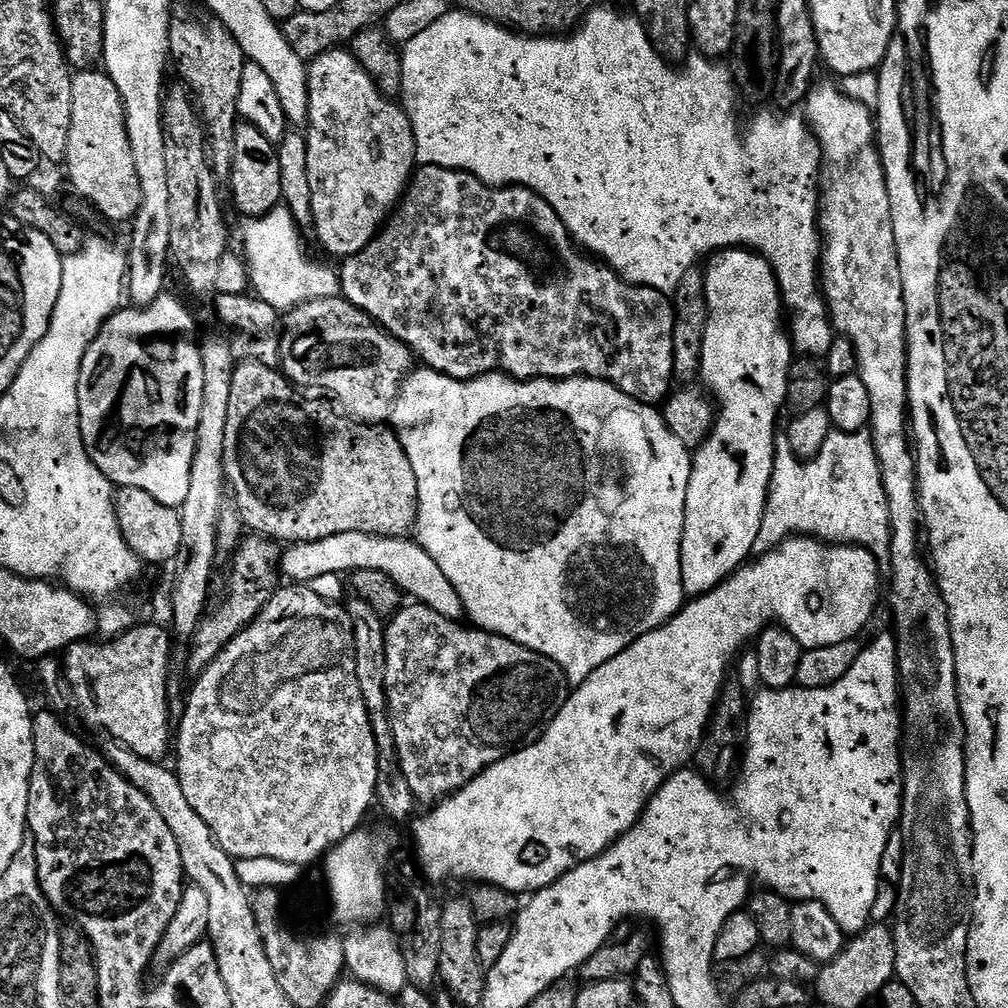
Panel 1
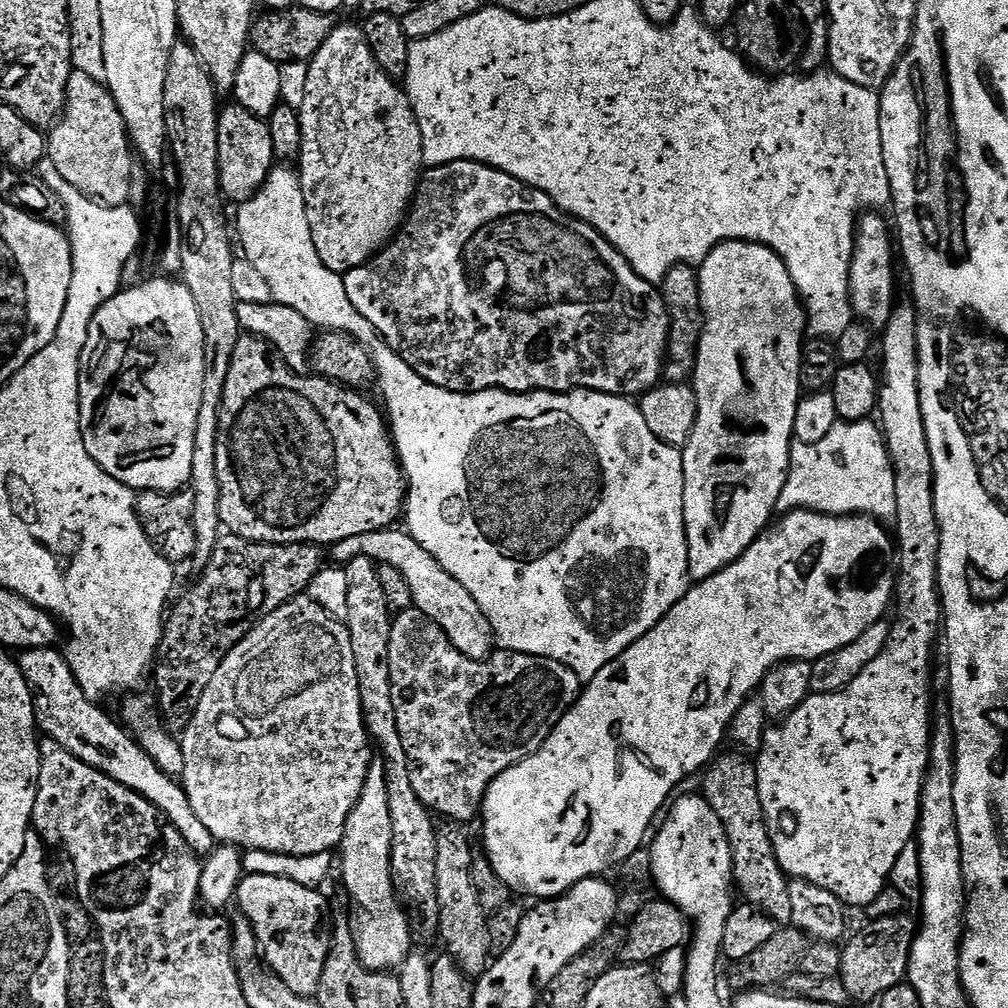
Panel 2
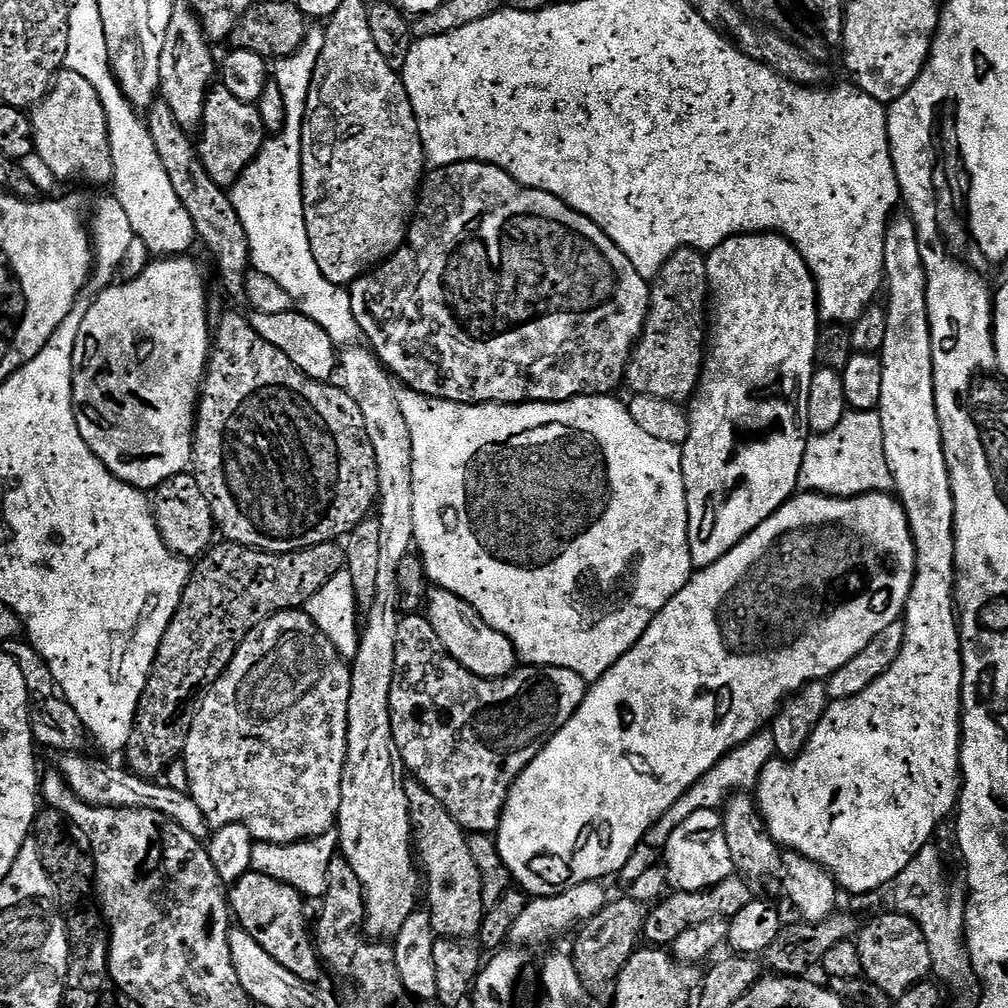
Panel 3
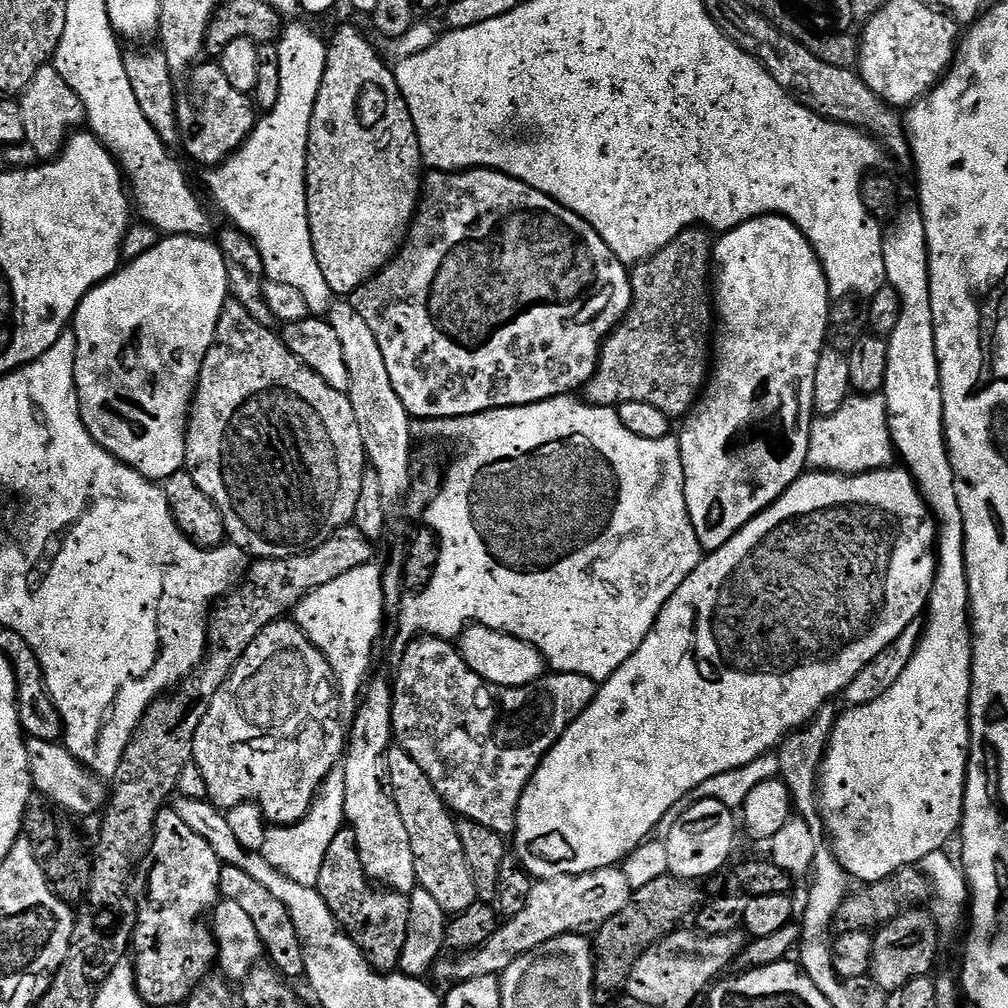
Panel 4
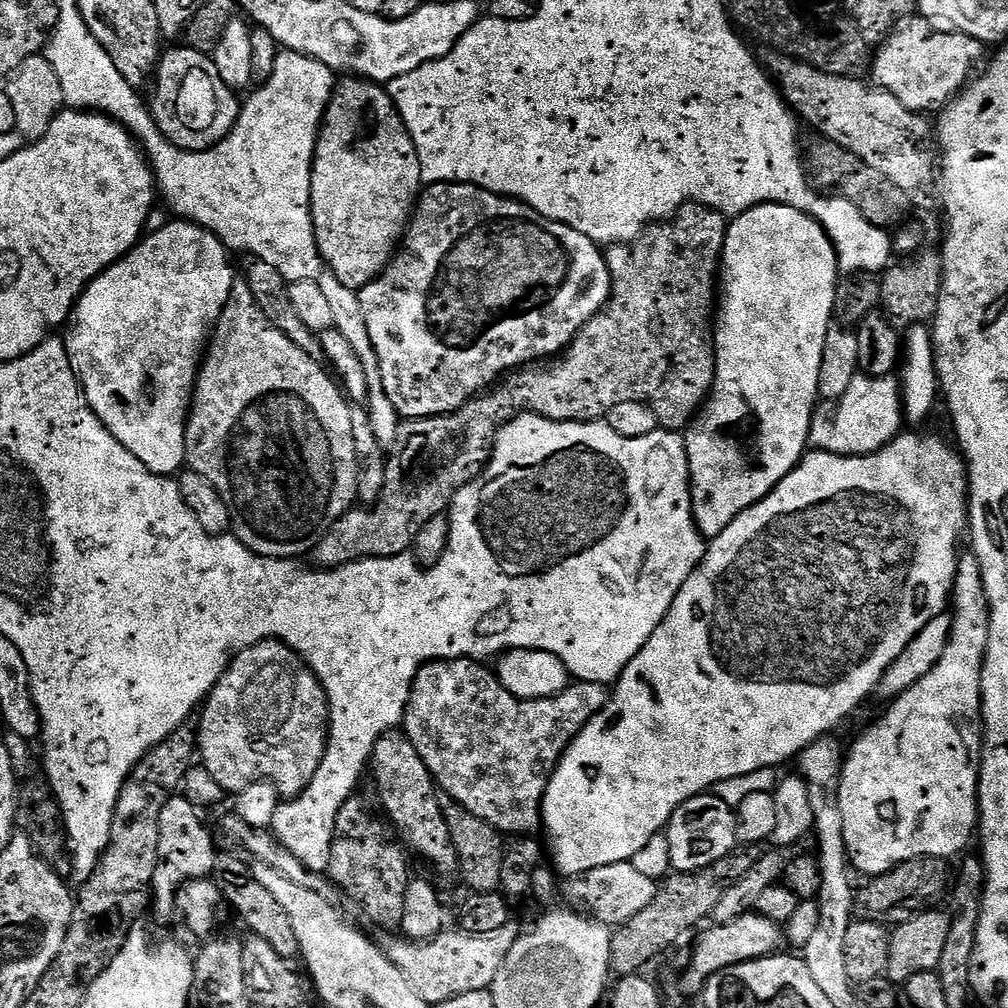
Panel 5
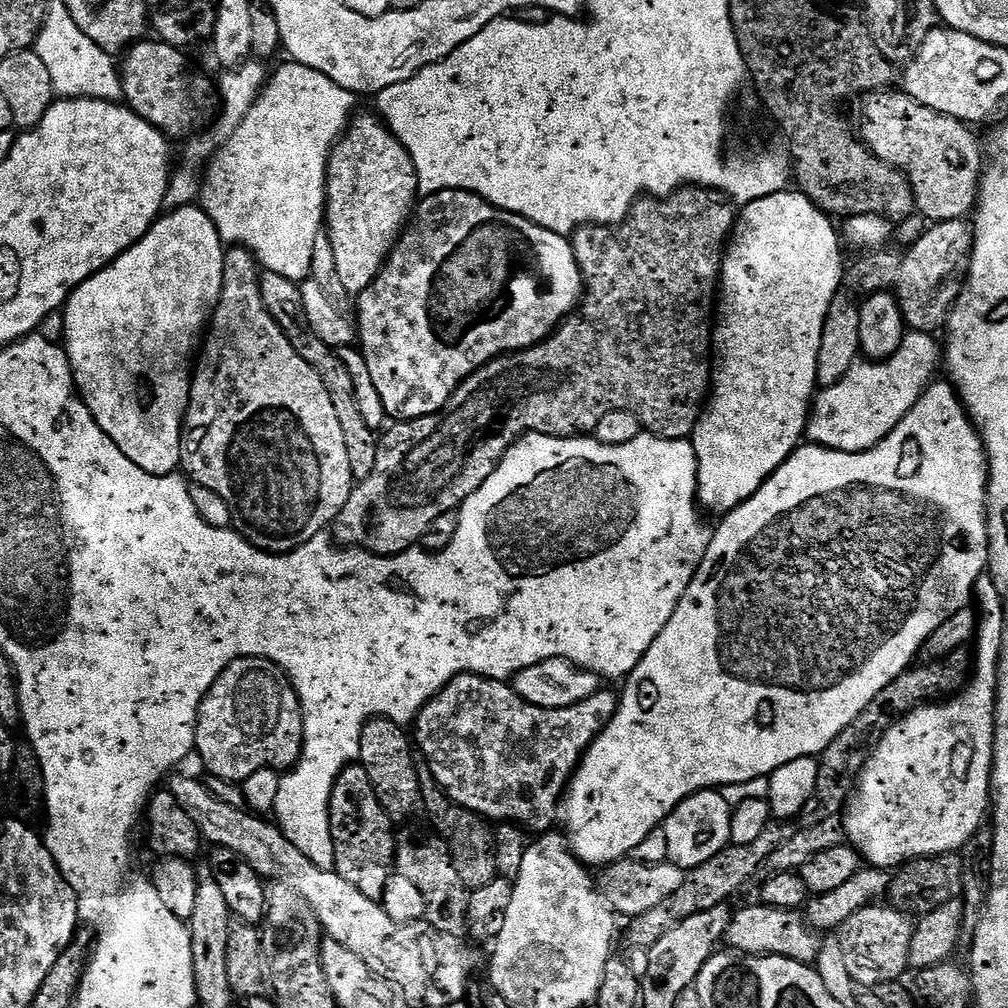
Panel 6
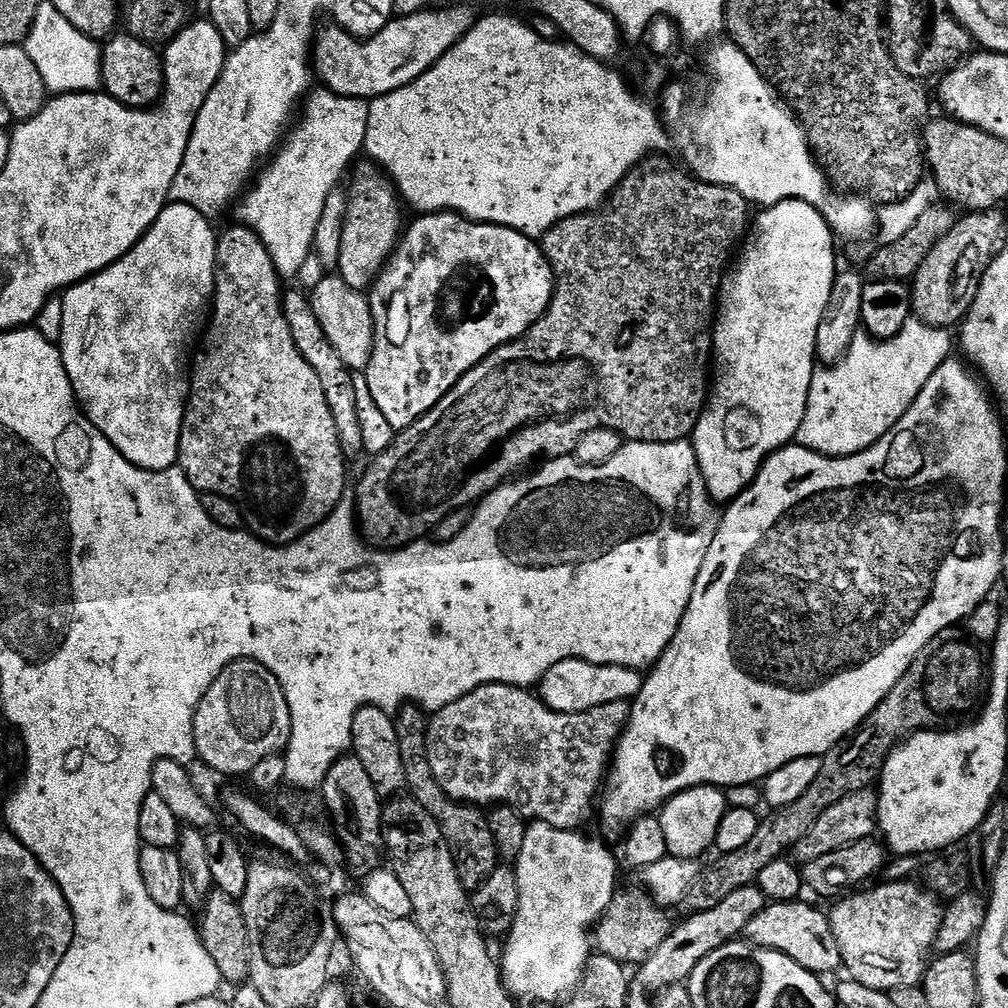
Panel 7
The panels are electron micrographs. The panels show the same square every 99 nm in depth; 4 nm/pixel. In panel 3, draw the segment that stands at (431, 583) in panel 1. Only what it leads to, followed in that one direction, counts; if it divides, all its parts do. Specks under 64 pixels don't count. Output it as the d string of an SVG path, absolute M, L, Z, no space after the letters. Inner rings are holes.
M436 588L426 601L426 615L434 626L434 634L438 634L442 646L446 646L450 658L466 666L470 674L478 674L478 678L497 680L516 671L518 657L510 638L490 627L480 617L478 610L474 610L470 602L458 598L458 594L450 594L445 588Z

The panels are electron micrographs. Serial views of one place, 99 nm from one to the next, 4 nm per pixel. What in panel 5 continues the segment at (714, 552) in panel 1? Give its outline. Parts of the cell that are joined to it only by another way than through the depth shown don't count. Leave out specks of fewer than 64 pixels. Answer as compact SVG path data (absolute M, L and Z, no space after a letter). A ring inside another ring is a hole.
M760 204L757 208L751 208L735 217L728 224L728 233L724 236L724 252L720 256L720 267L718 269L718 280L722 287L718 292L718 315L714 320L714 347L716 349L716 377L712 379L712 390L708 393L707 400L702 405L702 411L693 419L690 427L683 433L684 449L688 455L688 478L692 485L692 516L696 520L696 529L700 531L700 535L705 538L711 538L722 534L722 530L726 530L726 526L730 526L730 522L734 522L734 518L738 518L738 514L742 514L750 506L754 506L762 498L766 498L778 486L778 482L782 482L782 478L786 478L786 474L790 474L796 468L796 465L804 459L806 449L809 447L808 435L810 434L810 426L812 425L812 413L818 408L818 370L822 366L822 346L826 346L826 334L828 329L833 327L834 317L834 294L836 293L836 285L838 283L838 265L836 262L836 248L832 245L832 240L824 233L824 228L818 221L813 220L811 216L807 216L804 212L794 210L785 204Z

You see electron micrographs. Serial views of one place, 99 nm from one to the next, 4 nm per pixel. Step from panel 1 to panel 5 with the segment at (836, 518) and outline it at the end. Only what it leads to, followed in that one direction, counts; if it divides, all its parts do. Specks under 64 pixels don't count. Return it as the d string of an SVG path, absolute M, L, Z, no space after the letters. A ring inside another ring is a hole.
M858 374L850 382L846 394L834 406L812 413L808 443L813 449L833 452L836 456L869 456L886 447L901 431L902 397L900 382L895 375L865 376ZM900 428L900 429L899 429Z

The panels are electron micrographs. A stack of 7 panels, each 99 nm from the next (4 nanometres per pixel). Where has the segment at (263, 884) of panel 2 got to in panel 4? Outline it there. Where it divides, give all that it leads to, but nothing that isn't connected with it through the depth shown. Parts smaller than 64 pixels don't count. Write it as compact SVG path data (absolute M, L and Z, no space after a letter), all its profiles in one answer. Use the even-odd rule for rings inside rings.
M227 866L220 869L220 895L225 900L238 902L238 906L242 906L246 914L250 914L250 922L254 922L254 930L258 930L263 951L267 959L268 956L272 959L269 960L271 967L289 981L296 982L296 979L301 979L304 976L304 948L286 906L282 906L282 902L278 902L278 898L274 898L274 894L270 894L270 890L262 886L262 882L254 882L250 874Z

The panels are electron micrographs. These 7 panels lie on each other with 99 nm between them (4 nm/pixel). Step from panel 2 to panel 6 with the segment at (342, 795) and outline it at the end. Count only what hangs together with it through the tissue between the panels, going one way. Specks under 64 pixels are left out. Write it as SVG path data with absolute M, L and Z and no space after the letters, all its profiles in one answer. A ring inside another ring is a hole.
M244 656L235 660L214 682L200 704L196 746L211 775L243 782L254 770L287 770L300 759L304 719L300 699L283 672L268 660Z

